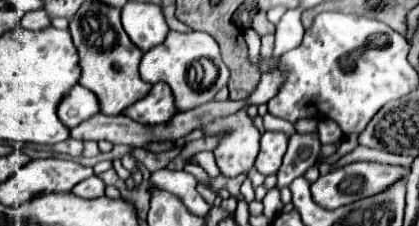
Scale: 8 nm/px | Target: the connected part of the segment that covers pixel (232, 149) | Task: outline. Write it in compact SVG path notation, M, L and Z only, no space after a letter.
M246 109L226 117L214 117L210 123L202 125L200 131L204 131L206 137L220 135L214 157L224 177L234 179L238 175L246 175L254 167L260 149L260 131L254 125L254 117L250 117Z

